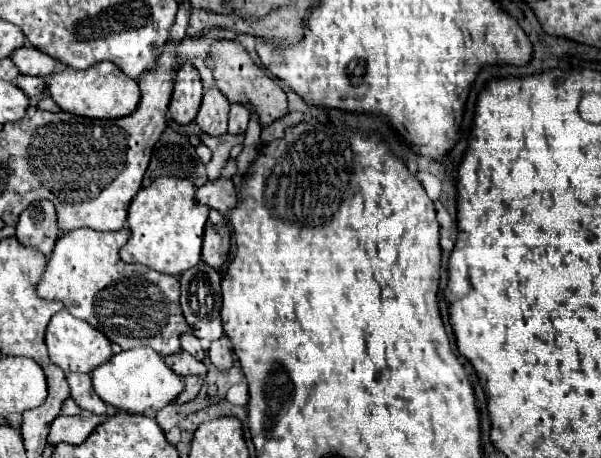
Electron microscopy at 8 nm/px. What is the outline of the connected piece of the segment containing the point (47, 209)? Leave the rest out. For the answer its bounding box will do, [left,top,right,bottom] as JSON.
[16,201,58,259]

